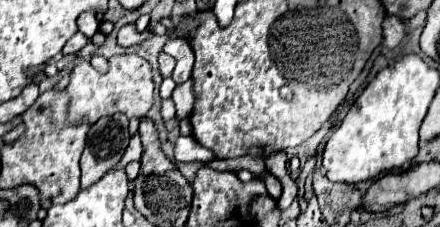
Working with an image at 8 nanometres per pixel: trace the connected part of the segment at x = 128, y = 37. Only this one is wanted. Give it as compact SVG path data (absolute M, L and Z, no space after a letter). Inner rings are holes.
M129 24L129 26L123 26L121 30L119 30L119 34L117 34L117 44L119 46L123 46L123 48L129 48L129 46L135 46L135 44L139 44L139 42L143 42L145 38L149 38L151 36L151 32L147 30L147 32L137 32L135 30L135 26L133 24Z

